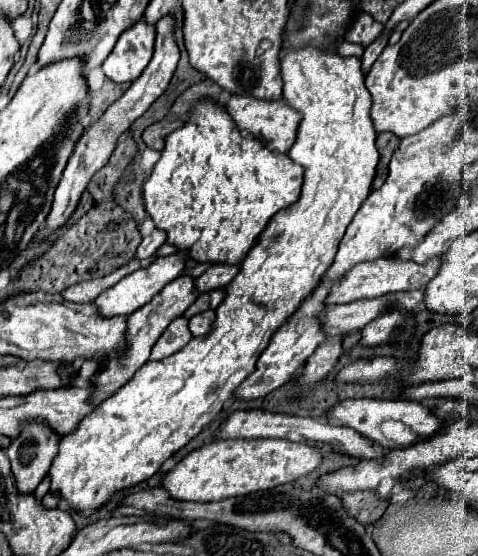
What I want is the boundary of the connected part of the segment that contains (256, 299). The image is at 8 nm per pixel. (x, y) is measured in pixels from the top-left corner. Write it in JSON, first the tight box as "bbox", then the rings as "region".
{"bbox":[48,47,378,517],"region":[[[306,47],[298,51],[286,51],[280,65],[284,79],[284,99],[290,107],[302,113],[296,141],[288,151],[288,157],[304,167],[300,201],[270,221],[258,245],[254,245],[248,257],[242,261],[238,275],[224,287],[226,297],[216,309],[216,319],[210,333],[194,337],[178,353],[162,361],[146,361],[122,389],[92,409],[92,413],[88,413],[72,433],[60,437],[58,455],[48,471],[50,493],[58,493],[60,499],[68,503],[70,511],[90,517],[118,491],[130,489],[140,481],[150,479],[170,455],[182,449],[214,421],[222,405],[232,397],[232,391],[256,369],[256,359],[266,349],[274,331],[318,287],[322,275],[334,261],[346,227],[370,193],[378,165],[378,151],[374,145],[376,131],[370,121],[372,97],[364,85],[360,59],[340,57],[338,53],[322,53],[316,47]]]}

